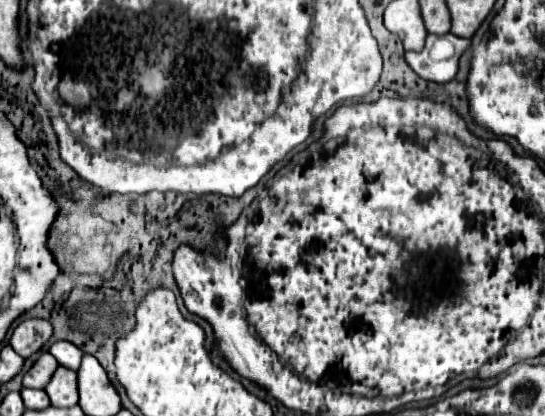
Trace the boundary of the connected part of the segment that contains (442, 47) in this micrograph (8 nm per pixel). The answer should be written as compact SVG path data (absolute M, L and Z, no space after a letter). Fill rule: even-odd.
M428 34L426 46L420 52L406 52L406 62L424 80L446 84L458 74L460 56L470 48L470 40L454 34Z

